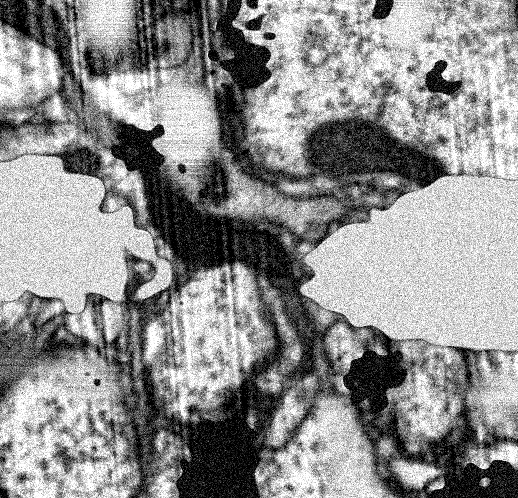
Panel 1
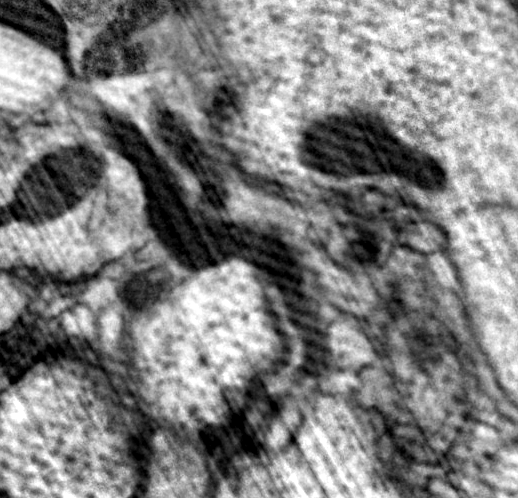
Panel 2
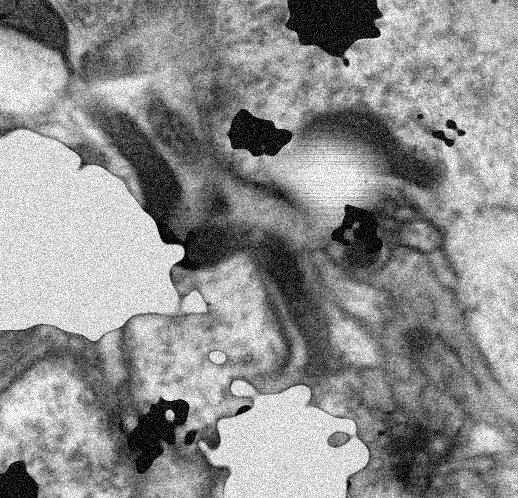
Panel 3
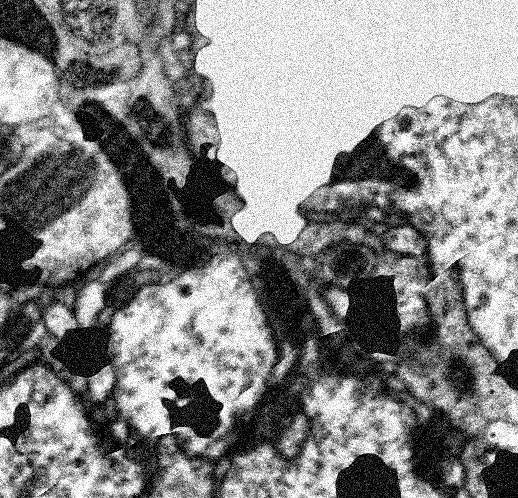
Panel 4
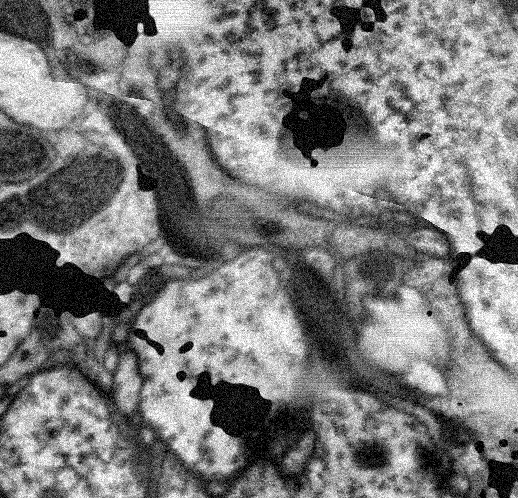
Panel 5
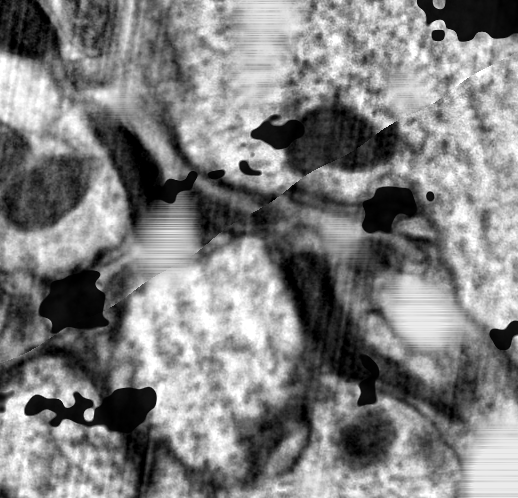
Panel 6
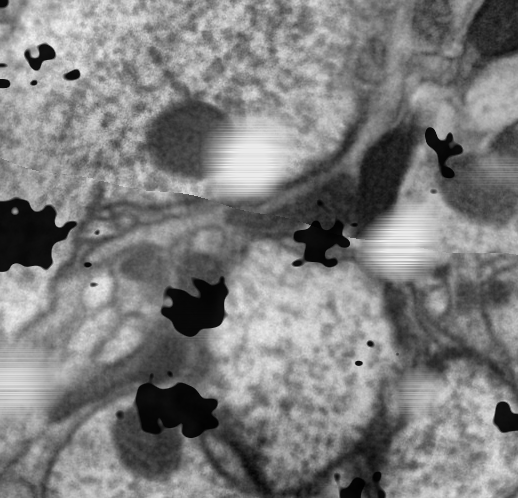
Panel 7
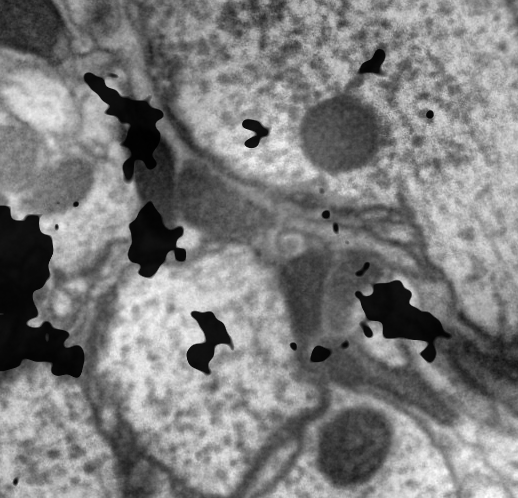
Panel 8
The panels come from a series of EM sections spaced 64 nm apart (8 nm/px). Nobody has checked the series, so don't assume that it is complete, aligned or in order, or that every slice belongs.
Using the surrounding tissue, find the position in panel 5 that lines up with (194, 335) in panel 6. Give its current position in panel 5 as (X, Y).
(201, 348)

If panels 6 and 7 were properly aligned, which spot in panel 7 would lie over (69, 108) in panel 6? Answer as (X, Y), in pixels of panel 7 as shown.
(454, 106)

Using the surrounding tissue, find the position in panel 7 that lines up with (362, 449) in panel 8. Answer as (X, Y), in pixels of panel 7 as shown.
(139, 445)

